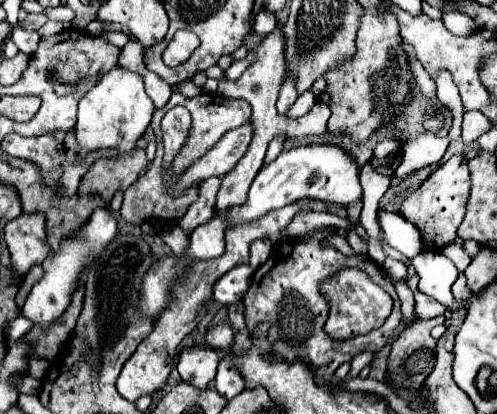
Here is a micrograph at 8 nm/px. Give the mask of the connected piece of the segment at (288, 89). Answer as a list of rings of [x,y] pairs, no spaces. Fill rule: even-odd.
[[[283,81],[281,85],[281,91],[279,91],[279,99],[277,99],[277,113],[279,115],[287,115],[289,107],[295,103],[297,99],[297,91],[295,91],[295,81]]]

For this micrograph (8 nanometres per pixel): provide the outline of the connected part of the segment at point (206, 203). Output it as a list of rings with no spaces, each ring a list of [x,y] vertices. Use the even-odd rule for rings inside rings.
[[[209,177],[201,183],[199,199],[187,209],[187,213],[179,221],[179,227],[185,233],[191,233],[191,229],[207,223],[215,215],[215,195],[219,189],[219,181],[221,181],[219,177]]]

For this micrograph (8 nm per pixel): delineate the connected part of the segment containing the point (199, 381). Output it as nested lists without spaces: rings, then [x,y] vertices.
[[[193,345],[181,351],[177,369],[181,379],[203,389],[215,379],[217,365],[219,365],[219,355],[215,349],[205,345]]]

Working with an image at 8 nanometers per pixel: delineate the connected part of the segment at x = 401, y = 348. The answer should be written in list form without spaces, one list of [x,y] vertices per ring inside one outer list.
[[[435,317],[435,319],[415,319],[415,323],[407,329],[403,329],[395,341],[393,341],[393,349],[389,355],[389,363],[387,363],[387,375],[389,375],[389,383],[397,389],[417,389],[423,379],[427,377],[427,373],[431,373],[433,363],[435,363],[435,339],[431,337],[431,329],[435,325],[441,325],[445,321],[445,317]]]

